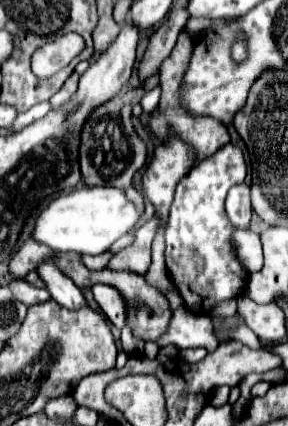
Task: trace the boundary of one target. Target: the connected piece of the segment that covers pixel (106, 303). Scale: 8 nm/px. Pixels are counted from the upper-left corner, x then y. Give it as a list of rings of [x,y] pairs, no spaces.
[[[96,285],[92,287],[92,295],[100,307],[100,311],[108,317],[108,321],[122,329],[124,327],[124,303],[120,303],[120,295],[116,295],[116,291],[112,291],[112,287],[104,287],[104,285]]]

